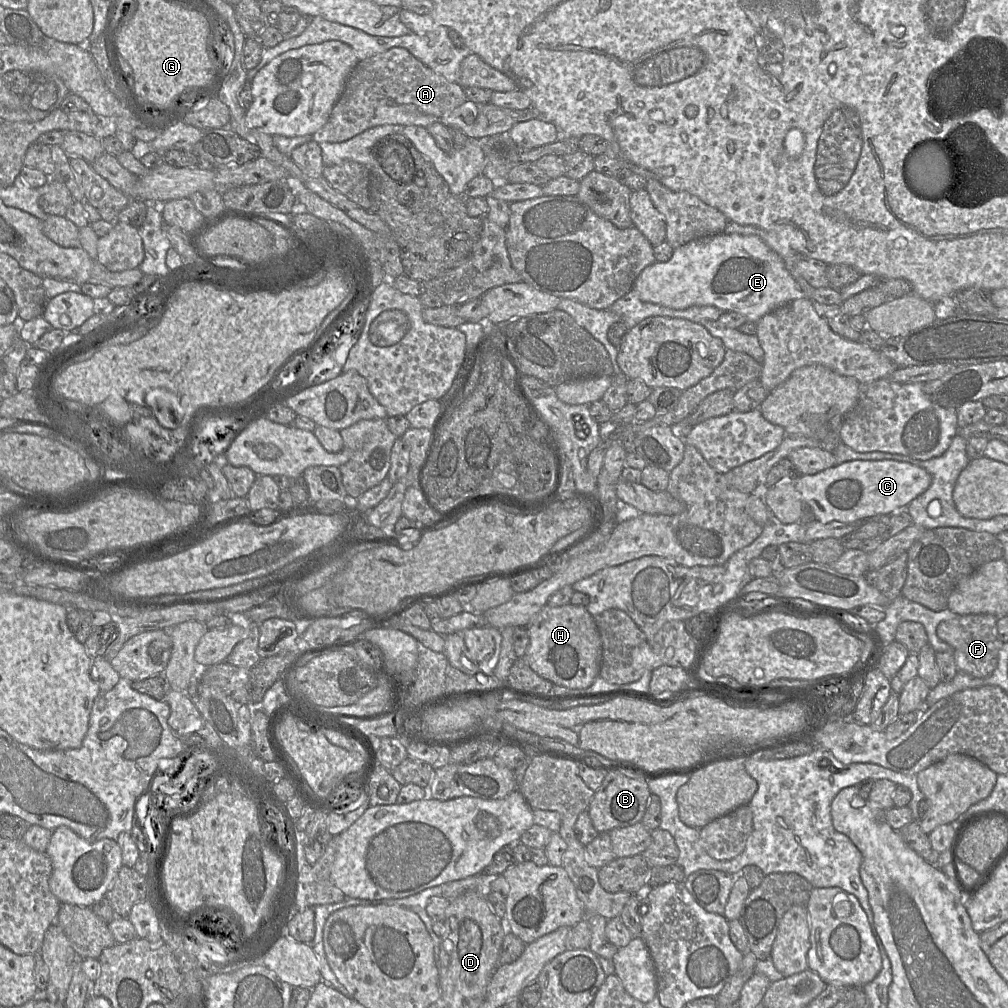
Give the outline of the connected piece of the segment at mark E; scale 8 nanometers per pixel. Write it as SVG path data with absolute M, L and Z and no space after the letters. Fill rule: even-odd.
M720 233L695 239L674 249L667 262L647 266L636 278L634 289L644 302L659 304L672 309L691 306L715 306L723 312L733 311L756 323L762 316L795 299L807 297L797 280L791 275L782 258L756 235Z

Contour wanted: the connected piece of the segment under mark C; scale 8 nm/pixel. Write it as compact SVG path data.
M853 460L792 480L817 521L852 523L876 515L908 512L906 506L929 488L932 478L925 469L906 462Z

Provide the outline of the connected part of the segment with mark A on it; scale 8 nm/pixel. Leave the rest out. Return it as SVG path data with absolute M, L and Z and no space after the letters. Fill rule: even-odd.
M394 47L357 63L347 78L329 120L312 134L312 139L317 143L338 143L378 125L428 127L436 122L456 127L469 138L481 139L507 134L515 124L531 119L541 119L540 112L532 106L524 110L513 110L490 102L475 103L469 100L460 84L449 82L435 73L407 49Z

